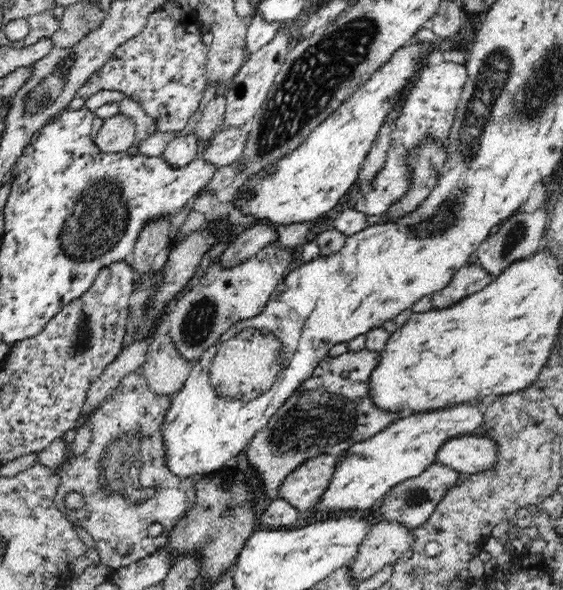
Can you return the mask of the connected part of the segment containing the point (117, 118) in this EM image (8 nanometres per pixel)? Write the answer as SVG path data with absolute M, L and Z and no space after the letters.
M120 112L104 119L94 143L104 153L126 153L135 144L135 125L131 117Z

